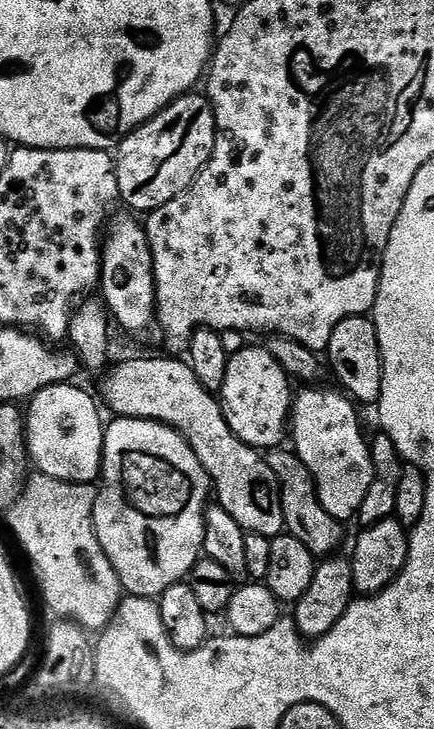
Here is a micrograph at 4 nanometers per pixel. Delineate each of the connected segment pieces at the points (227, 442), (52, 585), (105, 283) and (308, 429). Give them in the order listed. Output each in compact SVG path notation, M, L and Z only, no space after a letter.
M164 356L124 360L103 377L104 400L112 407L111 415L116 418L156 420L182 434L194 450L198 462L202 462L215 499L216 496L220 499L217 500L219 507L224 508L226 514L238 522L238 526L242 526L244 533L269 538L281 535L285 531L284 515L278 485L268 468L267 459L257 449L239 440L234 430L230 430L219 399L206 391L198 378L194 378L192 367L183 359Z
M32 474L27 477L16 501L7 509L8 524L12 527L17 542L24 547L33 570L36 571L36 580L40 583L40 592L44 595L45 606L54 615L61 616L64 620L73 620L76 626L89 633L93 632L92 634L104 631L107 624L114 618L122 599L118 574L110 558L106 558L94 530L92 519L96 493L97 489L92 484L71 484L43 474Z
M124 214L107 225L100 253L100 282L98 285L102 303L111 319L116 320L128 332L144 332L156 324L156 279L154 258L150 250L145 225L135 215Z
M308 386L304 388L305 392L295 393L290 417L290 448L312 477L326 514L341 522L355 521L359 517L362 501L366 499L366 490L370 490L373 478L372 450L366 436L364 440L363 430L360 429L357 405L343 391L331 392L330 389L322 387L324 386Z

